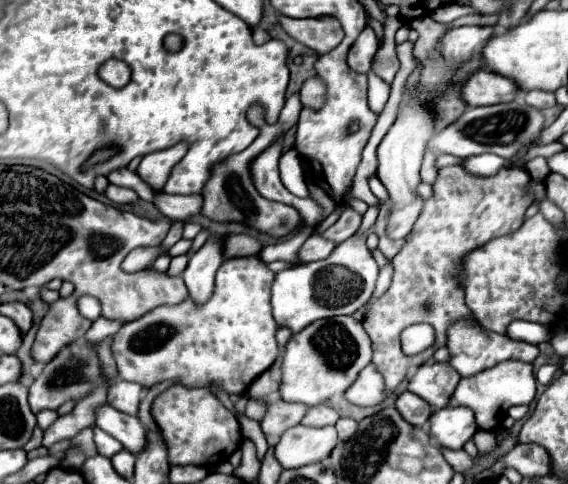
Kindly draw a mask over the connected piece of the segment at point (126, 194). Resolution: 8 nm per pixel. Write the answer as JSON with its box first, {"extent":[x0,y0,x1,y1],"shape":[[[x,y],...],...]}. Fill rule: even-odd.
{"extent":[105,184,137,204],"shape":[[[113,184],[107,186],[105,196],[107,196],[109,200],[121,202],[121,204],[129,204],[129,202],[133,202],[133,200],[137,198],[137,194],[135,194],[131,188],[117,188],[117,186],[113,186]]]}

